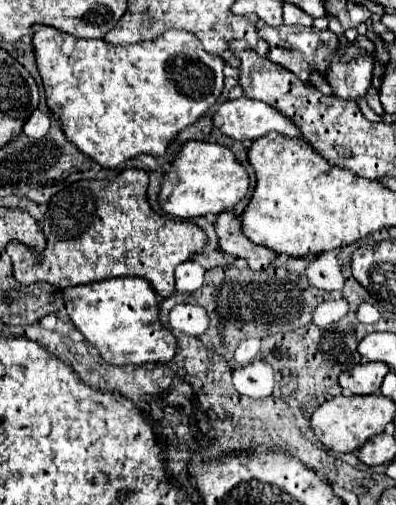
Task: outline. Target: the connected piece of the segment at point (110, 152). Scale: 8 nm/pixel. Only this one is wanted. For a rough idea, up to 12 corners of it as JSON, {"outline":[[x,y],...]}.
{"outline":[[36,24],[50,112],[104,168],[164,156],[222,92],[184,30]]}

